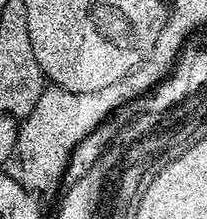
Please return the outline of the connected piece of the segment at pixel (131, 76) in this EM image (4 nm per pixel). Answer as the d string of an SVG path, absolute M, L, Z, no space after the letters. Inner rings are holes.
M152 50L132 72L125 74L125 78L120 78L110 86L104 86L102 90L93 90L89 94L77 94L54 86L44 87L41 98L37 98L37 106L33 106L33 110L19 124L17 176L23 187L39 198L51 196L55 191L58 193L75 147L111 113L125 106L133 98L143 96L152 88L159 87L159 83L171 75L172 68L165 68L165 64L177 62L173 54L181 53Z

